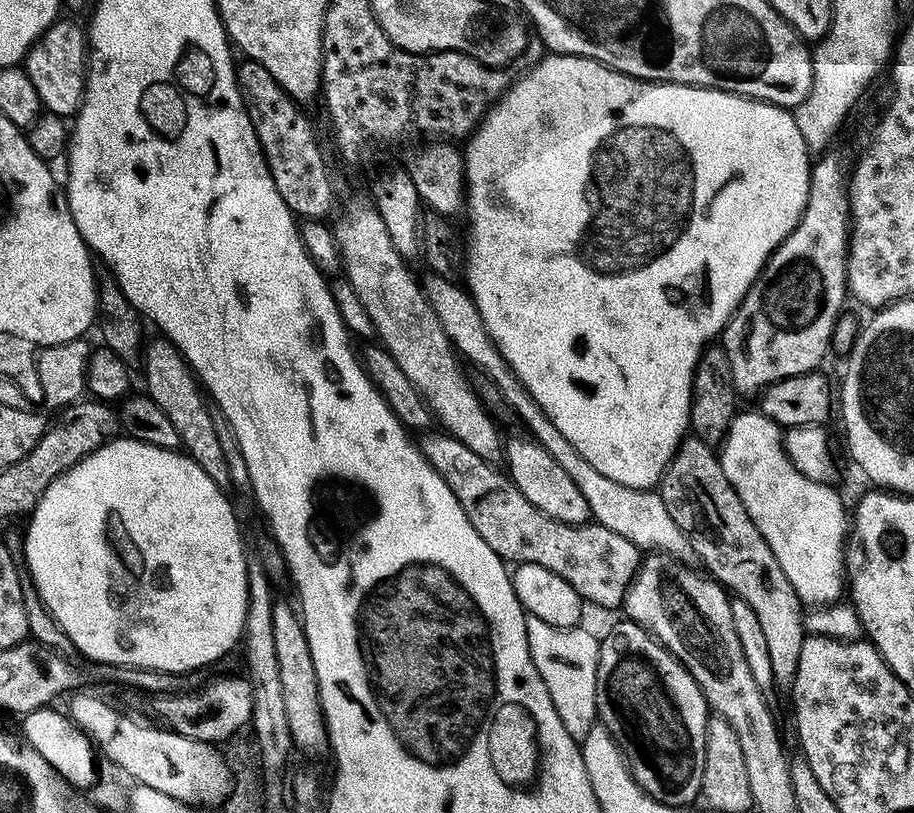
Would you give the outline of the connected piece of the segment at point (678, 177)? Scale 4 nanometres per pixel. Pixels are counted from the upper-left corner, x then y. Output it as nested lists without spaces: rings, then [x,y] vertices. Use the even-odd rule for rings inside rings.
[[[548,54],[548,55],[545,55],[545,57],[546,57],[546,58],[545,58],[545,60],[544,60],[544,61],[542,61],[542,62],[541,62],[541,64],[536,64],[536,65],[534,65],[534,66],[533,66],[533,68],[532,68],[532,69],[530,69],[530,70],[529,70],[529,72],[528,72],[528,73],[526,73],[526,74],[525,74],[525,76],[524,76],[524,77],[522,77],[522,78],[521,78],[521,80],[520,80],[520,81],[518,81],[518,82],[517,82],[517,84],[516,84],[516,85],[514,85],[514,86],[513,86],[513,88],[512,88],[512,89],[510,89],[510,90],[509,90],[509,92],[508,92],[508,90],[507,90],[507,91],[505,91],[505,92],[504,92],[504,93],[503,93],[503,95],[501,95],[501,96],[500,96],[500,97],[499,97],[499,99],[497,99],[497,100],[496,100],[496,101],[495,101],[495,103],[493,103],[493,104],[492,104],[492,105],[491,105],[491,107],[489,107],[489,109],[488,109],[488,112],[487,112],[487,113],[485,113],[485,115],[484,115],[484,119],[483,119],[483,120],[482,120],[482,121],[481,121],[481,122],[480,122],[480,123],[479,123],[479,127],[478,127],[478,128],[476,128],[476,130],[475,130],[475,131],[474,131],[474,132],[472,132],[472,134],[471,134],[471,135],[470,135],[470,136],[468,136],[468,137],[467,137],[467,140],[466,140],[466,144],[468,144],[468,149],[467,149],[467,148],[466,148],[466,147],[465,147],[465,148],[464,148],[464,149],[463,149],[463,152],[462,152],[462,155],[463,155],[463,158],[464,158],[464,183],[465,183],[465,185],[466,185],[466,213],[467,213],[467,212],[468,212],[468,257],[466,257],[466,258],[464,258],[464,257],[463,257],[463,260],[462,260],[462,276],[463,276],[463,279],[464,279],[464,280],[465,280],[465,281],[466,281],[466,282],[467,282],[467,279],[468,279],[468,284],[467,284],[467,283],[466,283],[466,291],[467,291],[467,293],[468,293],[468,295],[469,295],[469,296],[471,296],[471,298],[472,298],[472,300],[473,300],[473,301],[474,301],[474,303],[475,303],[475,304],[476,304],[476,305],[477,305],[477,306],[478,306],[478,310],[479,310],[479,311],[480,311],[480,313],[481,313],[481,314],[482,314],[482,322],[483,322],[483,323],[484,323],[484,325],[485,325],[485,326],[486,326],[486,330],[487,330],[487,331],[488,331],[488,333],[489,333],[489,334],[490,334],[490,338],[491,338],[491,339],[492,339],[492,340],[493,340],[493,342],[495,342],[495,343],[496,343],[496,345],[497,345],[497,346],[498,346],[498,350],[499,350],[499,351],[500,351],[500,353],[501,353],[501,354],[502,354],[502,358],[503,358],[503,359],[504,359],[504,361],[506,361],[506,363],[508,363],[508,365],[510,365],[510,367],[512,367],[512,372],[513,372],[513,374],[515,374],[515,375],[516,375],[516,376],[517,376],[517,377],[518,377],[518,378],[519,378],[519,380],[520,380],[520,382],[521,382],[521,384],[522,384],[522,386],[523,386],[523,387],[524,387],[524,388],[525,388],[525,390],[527,390],[527,391],[528,391],[528,392],[529,392],[529,394],[531,394],[531,396],[532,396],[532,397],[533,397],[533,398],[534,398],[534,402],[536,402],[536,403],[537,403],[537,404],[538,404],[538,406],[539,406],[539,407],[540,407],[540,408],[541,408],[541,410],[542,410],[542,411],[544,411],[544,413],[546,413],[546,414],[547,414],[547,415],[548,415],[548,417],[549,417],[549,418],[550,418],[550,422],[554,422],[554,426],[558,426],[558,430],[562,430],[562,434],[563,434],[563,435],[564,435],[564,437],[565,437],[565,438],[566,438],[566,442],[570,442],[570,446],[574,446],[574,447],[575,447],[575,448],[576,448],[576,449],[577,449],[577,450],[578,450],[578,454],[582,454],[582,458],[586,458],[586,462],[590,462],[590,465],[591,465],[591,466],[594,466],[594,468],[595,468],[595,469],[596,469],[596,470],[598,470],[598,472],[599,472],[599,474],[604,474],[604,475],[606,475],[606,477],[607,477],[607,478],[610,478],[610,479],[613,479],[613,480],[614,480],[614,482],[618,482],[618,483],[622,483],[622,484],[623,484],[623,486],[628,486],[628,487],[632,487],[632,488],[640,488],[640,489],[649,489],[649,490],[652,490],[652,489],[655,489],[655,488],[656,488],[656,487],[657,487],[657,485],[659,485],[659,482],[660,482],[660,479],[661,479],[661,478],[663,478],[663,476],[664,476],[664,471],[666,471],[666,470],[667,470],[667,469],[668,469],[668,463],[669,463],[669,462],[670,462],[670,461],[671,461],[671,460],[672,460],[672,456],[673,456],[673,455],[674,455],[674,454],[675,454],[675,452],[676,452],[676,450],[677,450],[677,448],[678,448],[678,447],[679,447],[679,445],[680,445],[680,442],[681,442],[681,440],[682,440],[682,439],[684,439],[684,437],[685,437],[685,436],[686,436],[686,433],[687,433],[687,432],[688,432],[688,431],[689,431],[689,428],[690,428],[690,425],[689,425],[689,423],[688,423],[688,419],[689,419],[689,418],[690,418],[690,406],[691,406],[691,405],[692,405],[692,375],[693,375],[693,374],[694,374],[694,370],[695,370],[695,369],[696,369],[696,363],[697,363],[697,362],[699,362],[699,360],[700,360],[700,356],[701,356],[701,354],[703,354],[703,352],[704,352],[704,350],[705,350],[705,348],[707,348],[707,347],[709,347],[709,345],[711,345],[711,344],[712,344],[712,343],[713,343],[713,341],[715,341],[715,340],[712,340],[712,339],[714,339],[714,338],[715,338],[715,336],[716,336],[716,339],[717,339],[717,337],[719,337],[719,336],[720,336],[720,335],[721,335],[721,333],[723,333],[723,330],[724,330],[724,327],[726,327],[726,325],[728,325],[728,322],[729,322],[729,320],[731,320],[731,318],[732,318],[732,315],[733,315],[733,314],[735,314],[735,313],[736,313],[736,308],[737,308],[737,307],[738,307],[738,305],[740,305],[740,303],[741,303],[741,302],[742,302],[742,298],[743,298],[743,297],[744,297],[744,296],[745,296],[745,294],[747,294],[747,292],[748,292],[748,291],[749,291],[749,290],[750,290],[750,286],[751,286],[751,285],[752,285],[752,284],[753,284],[753,282],[755,282],[755,281],[756,281],[756,279],[757,279],[757,278],[758,278],[758,274],[759,274],[759,273],[760,273],[760,271],[762,271],[762,269],[764,269],[764,264],[765,264],[765,263],[766,263],[766,262],[767,262],[767,261],[768,261],[768,259],[769,259],[769,258],[770,258],[770,254],[771,254],[771,253],[772,253],[772,252],[775,252],[775,250],[776,250],[776,248],[777,248],[777,246],[778,246],[778,245],[780,245],[780,244],[781,244],[781,242],[782,242],[782,241],[784,241],[784,240],[785,240],[785,239],[786,239],[786,238],[787,238],[787,236],[789,236],[789,234],[790,234],[790,233],[792,233],[792,231],[794,231],[794,229],[796,229],[796,227],[797,227],[797,226],[798,226],[798,222],[799,222],[799,221],[800,221],[800,219],[801,219],[801,218],[802,218],[802,214],[803,214],[803,213],[804,213],[804,207],[805,207],[805,206],[806,206],[806,202],[807,202],[807,201],[808,201],[808,183],[809,183],[809,182],[810,182],[810,153],[809,153],[809,150],[808,150],[808,148],[807,148],[807,146],[806,146],[806,142],[805,142],[805,141],[804,141],[804,140],[803,140],[803,138],[802,138],[802,135],[801,135],[801,131],[799,131],[799,130],[798,130],[798,126],[796,126],[796,125],[795,125],[795,118],[794,118],[794,116],[793,116],[793,113],[792,113],[792,112],[791,112],[791,111],[789,111],[789,109],[787,109],[787,108],[780,108],[780,107],[778,107],[778,106],[777,106],[777,104],[768,104],[768,103],[767,103],[767,102],[766,102],[766,101],[764,101],[764,100],[752,100],[752,99],[750,99],[750,97],[748,97],[748,96],[739,96],[739,95],[738,95],[738,94],[734,94],[734,93],[733,93],[733,92],[723,92],[723,91],[722,91],[722,90],[714,90],[714,89],[713,89],[713,88],[695,88],[695,87],[694,87],[694,86],[690,86],[690,85],[689,85],[689,84],[658,84],[658,83],[656,83],[656,81],[654,81],[654,80],[635,80],[635,79],[634,79],[634,78],[633,78],[633,77],[632,77],[632,76],[627,76],[627,75],[626,75],[626,74],[622,74],[622,73],[621,73],[621,72],[615,72],[615,71],[614,71],[614,70],[613,70],[613,68],[607,68],[607,67],[606,67],[606,66],[605,66],[605,65],[604,65],[604,64],[600,64],[600,63],[598,63],[598,62],[597,62],[597,61],[596,61],[596,60],[587,60],[587,58],[585,58],[585,56],[561,56],[561,55],[559,55],[559,54]]]

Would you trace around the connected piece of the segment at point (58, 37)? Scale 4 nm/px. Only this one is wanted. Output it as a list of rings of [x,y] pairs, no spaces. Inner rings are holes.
[[[57,19],[55,24],[36,41],[22,61],[34,90],[38,90],[41,105],[53,116],[75,117],[84,101],[84,84],[88,74],[90,49],[83,27],[79,28],[72,20]]]

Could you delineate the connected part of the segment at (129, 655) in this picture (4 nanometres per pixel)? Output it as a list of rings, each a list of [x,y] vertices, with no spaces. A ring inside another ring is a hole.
[[[113,438],[107,444],[102,445],[98,450],[94,450],[86,458],[82,458],[70,470],[63,472],[58,478],[54,478],[54,482],[50,482],[50,486],[46,490],[46,494],[42,494],[42,498],[37,502],[36,509],[30,513],[30,519],[27,521],[28,533],[24,536],[24,560],[28,563],[28,572],[32,575],[32,580],[36,583],[36,592],[40,595],[42,603],[48,607],[50,615],[56,619],[56,624],[62,631],[68,635],[68,640],[81,652],[82,655],[88,656],[89,661],[98,664],[121,664],[124,668],[149,668],[150,670],[158,670],[159,672],[195,672],[204,670],[207,664],[212,664],[215,660],[220,660],[232,647],[241,643],[244,634],[244,619],[247,616],[247,566],[244,557],[244,549],[246,541],[240,537],[241,525],[237,523],[233,512],[233,501],[224,500],[225,489],[221,485],[215,484],[210,478],[210,474],[206,474],[206,470],[202,470],[202,466],[198,466],[198,462],[194,462],[192,457],[180,450],[170,448],[159,448],[158,446],[150,446],[141,440],[133,440],[131,438]]]

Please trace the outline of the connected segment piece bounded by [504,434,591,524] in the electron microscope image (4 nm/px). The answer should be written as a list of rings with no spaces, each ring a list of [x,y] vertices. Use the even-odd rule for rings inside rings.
[[[531,435],[512,436],[508,440],[508,445],[504,448],[504,456],[508,459],[508,475],[514,486],[526,498],[526,502],[531,502],[533,506],[538,506],[542,514],[546,514],[555,520],[561,520],[567,524],[586,524],[591,517],[590,506],[586,504],[586,498],[582,496],[582,491],[575,486],[573,479],[569,477],[554,458],[545,448],[533,440]]]

